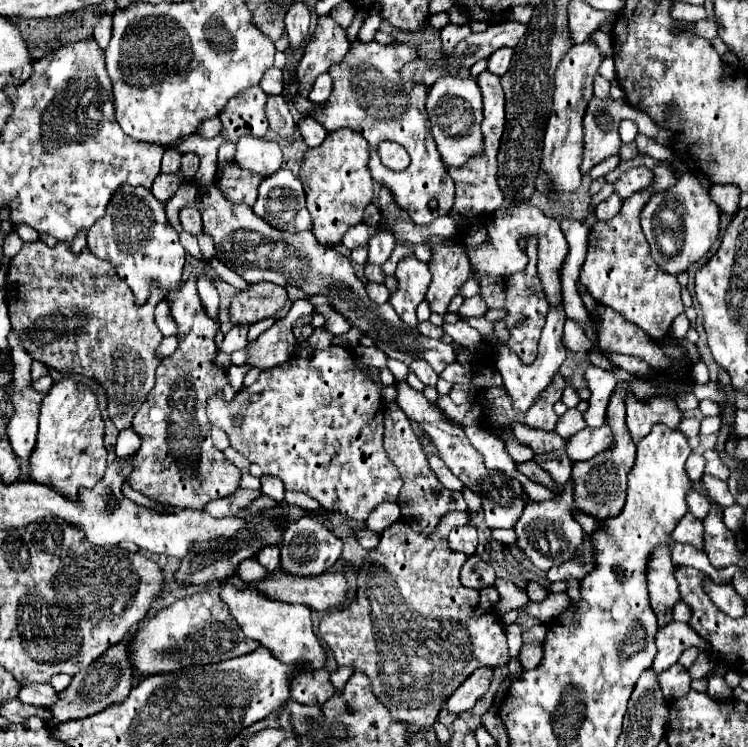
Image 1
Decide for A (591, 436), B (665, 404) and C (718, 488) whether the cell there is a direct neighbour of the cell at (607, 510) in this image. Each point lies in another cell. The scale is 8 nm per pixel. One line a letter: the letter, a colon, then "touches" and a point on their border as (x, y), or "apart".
A: touches (605, 450)
B: touches (624, 411)
C: apart

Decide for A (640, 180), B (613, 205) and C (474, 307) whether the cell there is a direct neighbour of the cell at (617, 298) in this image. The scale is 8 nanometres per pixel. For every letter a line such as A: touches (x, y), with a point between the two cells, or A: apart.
A: touches (644, 189)
B: touches (614, 215)
C: apart

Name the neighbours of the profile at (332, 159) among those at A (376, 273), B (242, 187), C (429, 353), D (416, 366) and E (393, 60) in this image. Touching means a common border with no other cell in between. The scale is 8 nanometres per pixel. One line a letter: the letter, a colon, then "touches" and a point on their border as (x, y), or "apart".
A: apart
B: apart
C: touches (319, 241)
D: apart
E: touches (365, 141)

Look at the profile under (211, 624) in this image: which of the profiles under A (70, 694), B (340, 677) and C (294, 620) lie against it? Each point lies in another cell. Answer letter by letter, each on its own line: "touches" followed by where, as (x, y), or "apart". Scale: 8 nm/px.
A: touches (130, 658)
B: apart
C: touches (233, 617)

